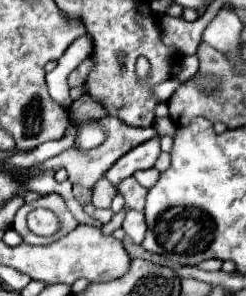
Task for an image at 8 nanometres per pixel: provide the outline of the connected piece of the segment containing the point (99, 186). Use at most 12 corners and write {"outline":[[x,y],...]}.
{"outline":[[105,178],[94,185],[92,204],[111,208],[117,188]]}

